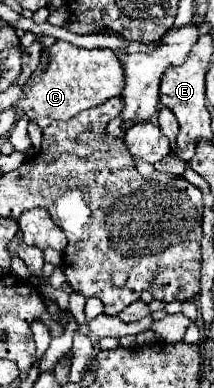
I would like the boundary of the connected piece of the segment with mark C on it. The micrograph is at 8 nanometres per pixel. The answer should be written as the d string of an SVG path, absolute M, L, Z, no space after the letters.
M57 41L53 47L43 49L43 61L49 59L49 67L43 73L37 73L31 81L29 87L25 89L25 97L17 101L17 107L23 109L23 113L27 115L27 119L31 123L35 123L39 129L49 127L51 121L69 121L71 117L75 117L77 113L101 105L103 101L121 95L123 87L125 87L125 71L123 65L119 61L119 57L111 51L111 49L81 49L75 47L67 41Z

